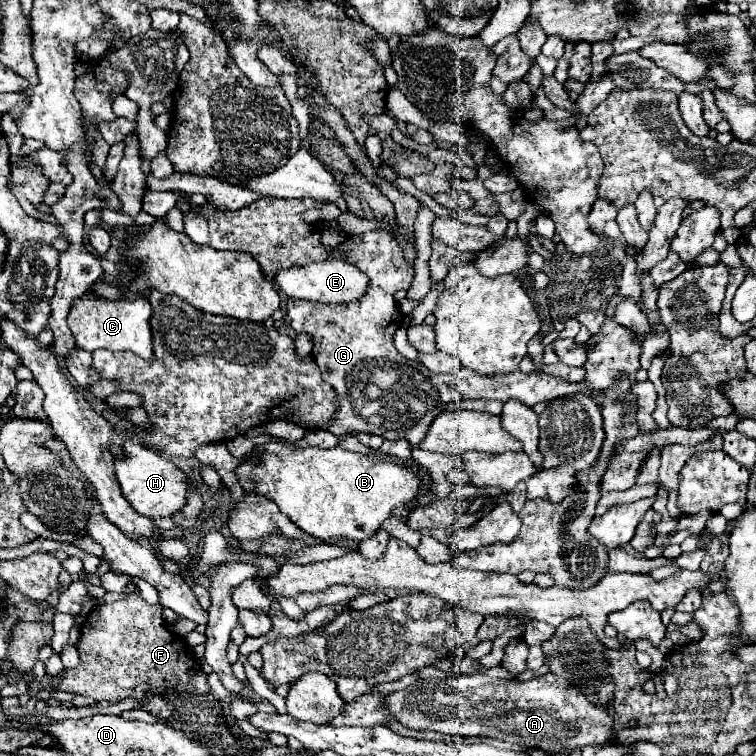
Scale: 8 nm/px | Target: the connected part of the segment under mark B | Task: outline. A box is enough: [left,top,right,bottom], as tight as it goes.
[236,441,420,543]

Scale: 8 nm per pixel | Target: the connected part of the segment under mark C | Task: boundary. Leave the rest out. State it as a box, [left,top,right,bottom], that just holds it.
[68,295,154,359]

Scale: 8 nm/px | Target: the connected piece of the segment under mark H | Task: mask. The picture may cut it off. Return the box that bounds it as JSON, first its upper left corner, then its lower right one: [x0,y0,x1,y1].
[114,441,186,517]

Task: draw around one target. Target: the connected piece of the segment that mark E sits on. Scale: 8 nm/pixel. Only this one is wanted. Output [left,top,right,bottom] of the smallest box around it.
[274,259,368,303]

